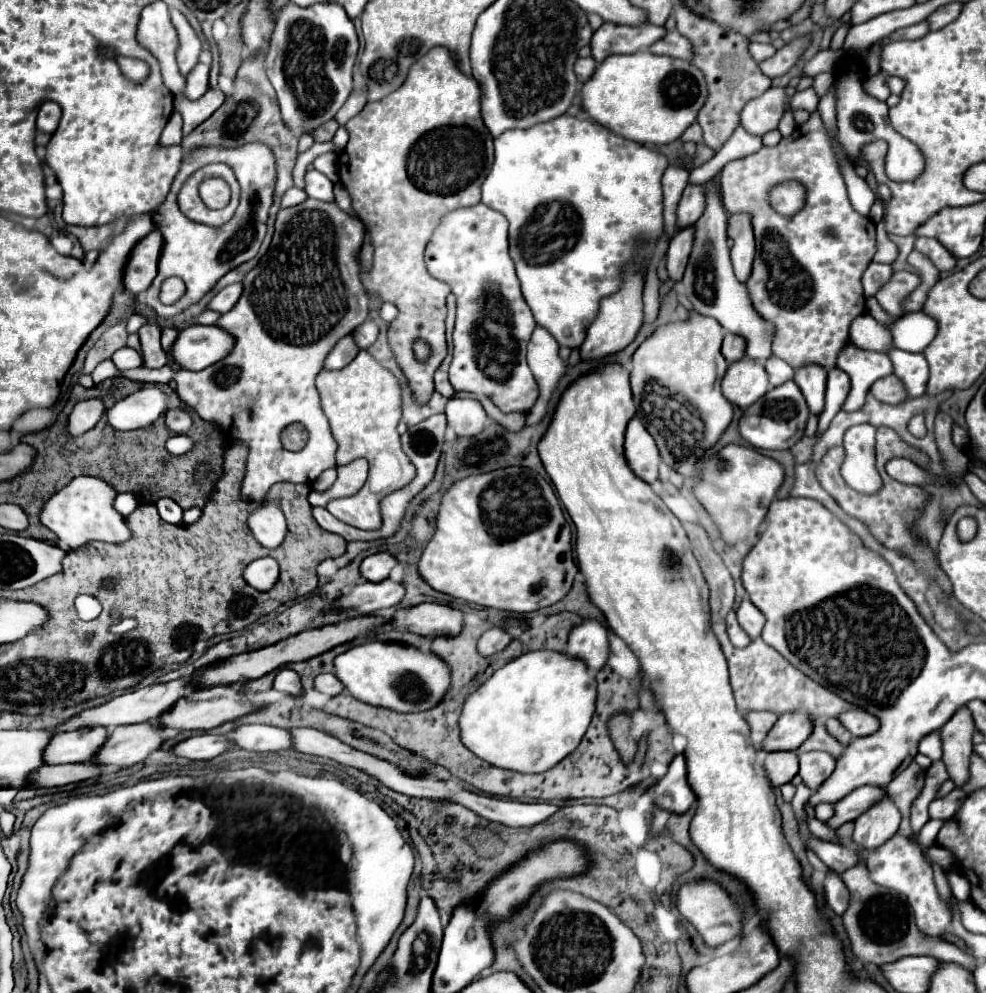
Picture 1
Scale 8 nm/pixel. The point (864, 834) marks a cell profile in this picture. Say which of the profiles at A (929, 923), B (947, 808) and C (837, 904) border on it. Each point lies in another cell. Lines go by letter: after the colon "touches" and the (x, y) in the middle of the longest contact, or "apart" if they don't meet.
A: touches (882, 844)
B: apart
C: apart

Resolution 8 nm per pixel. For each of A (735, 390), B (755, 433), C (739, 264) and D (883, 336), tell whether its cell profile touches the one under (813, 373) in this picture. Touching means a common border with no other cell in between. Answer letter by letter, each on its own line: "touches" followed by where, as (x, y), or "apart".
A: apart
B: touches (802, 395)
C: apart
D: apart

